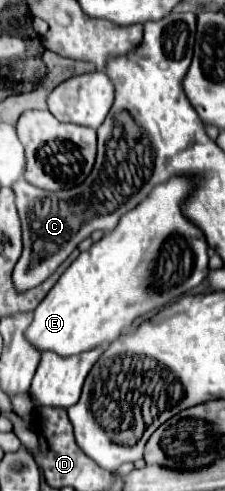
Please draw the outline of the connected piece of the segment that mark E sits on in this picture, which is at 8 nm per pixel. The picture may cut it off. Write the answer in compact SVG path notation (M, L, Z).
M170 178L164 184L158 184L150 192L150 198L142 200L142 206L136 206L134 210L130 210L130 214L124 214L122 222L118 222L112 232L106 232L102 240L94 242L88 252L82 252L68 266L68 270L60 276L48 296L34 310L34 320L26 330L28 340L38 350L52 350L60 356L72 356L92 350L100 344L110 344L120 334L128 332L138 318L154 314L162 306L176 302L180 296L196 288L206 278L206 236L182 214L182 202L186 202L186 194L194 190L192 182L194 178Z

